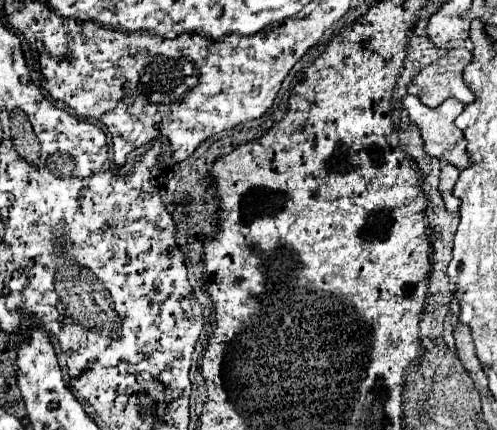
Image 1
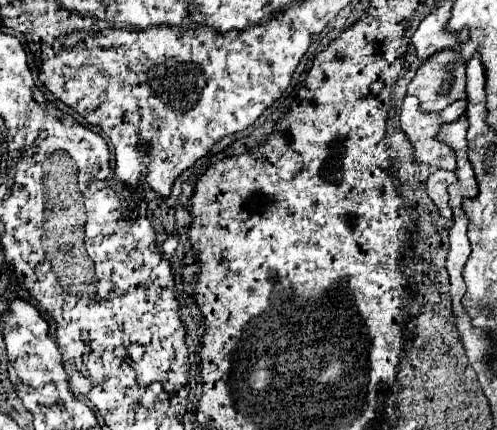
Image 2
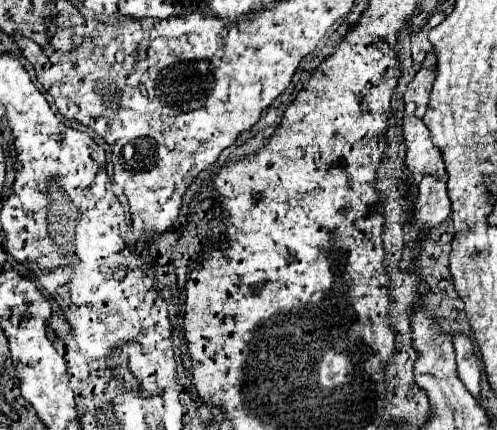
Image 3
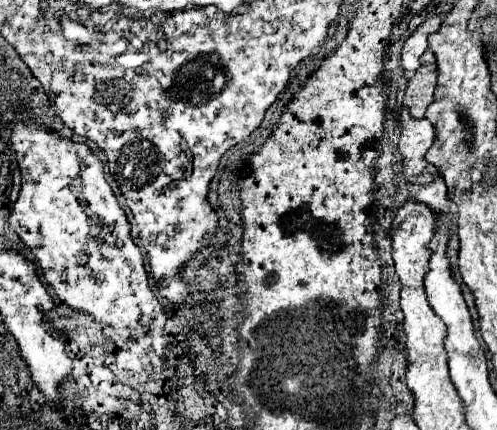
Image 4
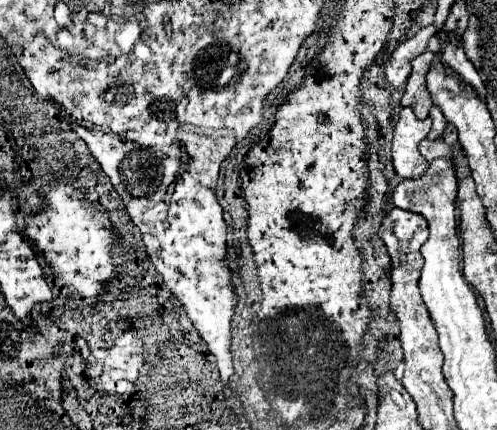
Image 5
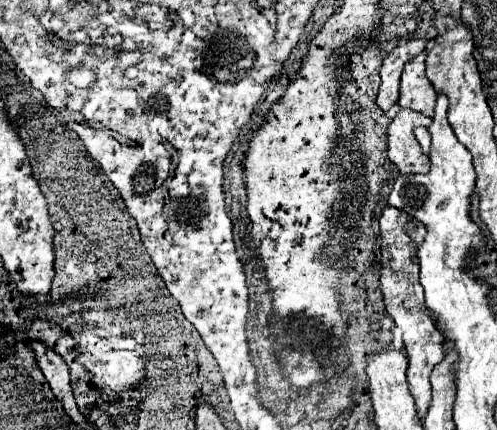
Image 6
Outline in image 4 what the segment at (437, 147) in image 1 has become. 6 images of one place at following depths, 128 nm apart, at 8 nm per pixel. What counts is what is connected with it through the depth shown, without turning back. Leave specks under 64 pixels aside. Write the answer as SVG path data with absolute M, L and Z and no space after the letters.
M406 106L402 108L400 122L402 136L398 142L398 150L402 154L404 178L412 184L432 184L436 178L442 176L440 170L436 170L436 166L426 160L426 152L434 142L434 126L426 118L412 118Z

